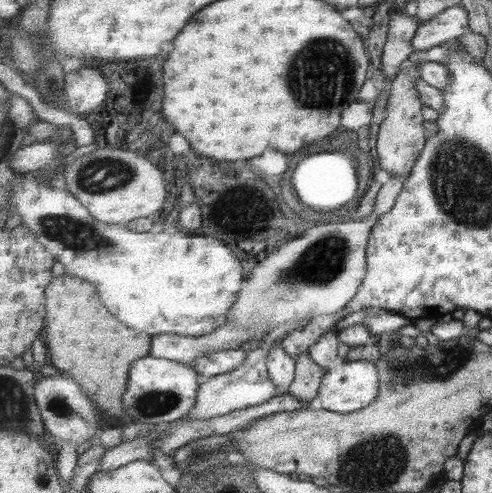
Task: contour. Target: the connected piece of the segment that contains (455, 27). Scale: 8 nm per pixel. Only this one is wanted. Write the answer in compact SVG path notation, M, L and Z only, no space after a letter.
M463 6L449 8L421 25L412 45L416 51L425 51L454 42L471 31L470 22L469 13Z

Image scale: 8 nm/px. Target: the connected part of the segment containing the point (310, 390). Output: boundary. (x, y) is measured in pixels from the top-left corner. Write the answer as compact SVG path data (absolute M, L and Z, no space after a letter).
M309 354L299 355L296 358L295 380L289 387L289 393L300 401L317 404L320 386L329 371L330 369L320 367Z

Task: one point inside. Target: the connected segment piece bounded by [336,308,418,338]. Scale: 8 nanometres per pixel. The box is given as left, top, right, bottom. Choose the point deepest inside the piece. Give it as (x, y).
(380, 321)

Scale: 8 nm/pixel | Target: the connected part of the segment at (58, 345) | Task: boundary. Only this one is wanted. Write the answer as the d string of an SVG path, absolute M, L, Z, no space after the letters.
M69 274L53 278L47 288L46 346L51 352L52 365L71 374L108 422L111 418L125 422L128 416L124 412L122 394L131 378L131 363L150 355L152 336L127 328L99 302L101 296L95 284Z

